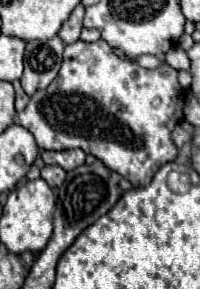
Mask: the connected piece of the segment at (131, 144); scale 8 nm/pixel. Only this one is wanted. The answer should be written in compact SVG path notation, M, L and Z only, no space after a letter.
M103 39L95 43L75 41L65 47L59 75L47 89L37 89L27 107L19 113L19 125L33 133L41 149L83 149L95 155L111 171L127 177L133 187L149 185L157 169L169 161L175 161L179 149L171 141L173 127L183 119L183 91L177 83L177 71L163 63L159 69L143 69L141 65L121 59L113 53L113 47Z

